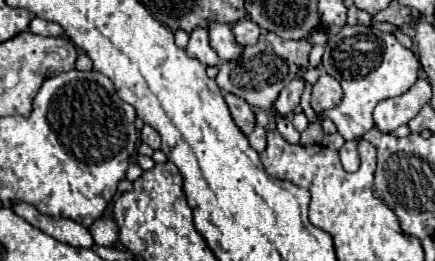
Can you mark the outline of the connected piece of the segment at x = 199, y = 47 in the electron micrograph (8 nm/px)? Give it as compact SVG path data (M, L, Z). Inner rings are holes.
M203 27L191 31L191 35L189 35L189 45L187 45L185 51L187 51L189 57L199 59L203 65L219 65L219 63L221 63L217 51L215 51L215 49L211 47L211 43L209 43L209 33L207 33L207 29L203 29Z

